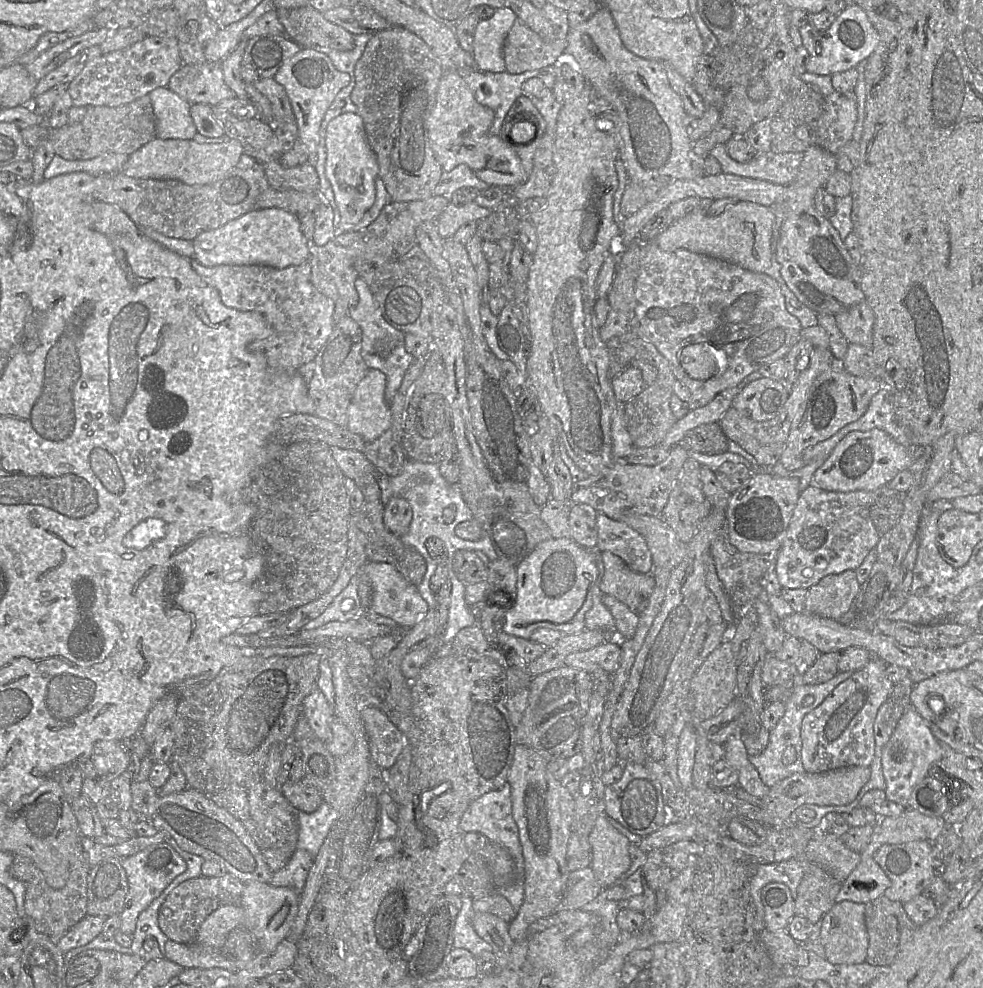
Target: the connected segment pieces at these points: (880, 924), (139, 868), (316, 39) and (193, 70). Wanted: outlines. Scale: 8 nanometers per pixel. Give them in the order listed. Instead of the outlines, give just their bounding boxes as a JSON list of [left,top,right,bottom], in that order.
[[865,896,917,966],[120,842,187,936],[276,6,354,51],[166,63,234,107]]

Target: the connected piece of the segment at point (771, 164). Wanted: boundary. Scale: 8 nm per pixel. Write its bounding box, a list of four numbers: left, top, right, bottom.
[709,144,803,185]

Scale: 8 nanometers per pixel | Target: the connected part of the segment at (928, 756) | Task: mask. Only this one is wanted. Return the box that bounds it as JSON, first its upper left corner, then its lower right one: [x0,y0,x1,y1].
[881,704,942,808]

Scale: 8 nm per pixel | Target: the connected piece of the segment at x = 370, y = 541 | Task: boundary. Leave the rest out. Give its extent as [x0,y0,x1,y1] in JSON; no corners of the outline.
[354,500,426,587]

